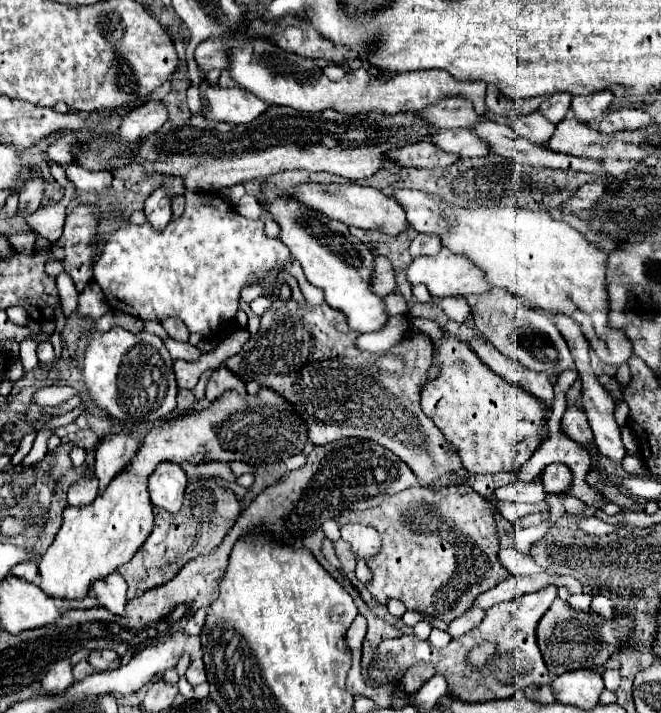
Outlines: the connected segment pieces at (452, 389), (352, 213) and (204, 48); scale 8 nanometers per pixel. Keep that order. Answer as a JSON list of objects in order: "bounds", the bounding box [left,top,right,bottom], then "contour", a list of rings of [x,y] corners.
[{"bounds":[421,335,545,473],"contour":[[[445,335],[439,343],[441,373],[421,391],[421,409],[449,443],[457,447],[469,473],[519,471],[543,441],[545,411],[539,399],[503,381],[479,361],[473,349]]]},{"bounds":[291,183,407,235],"contour":[[[299,183],[291,189],[291,197],[295,201],[307,205],[309,209],[315,209],[331,219],[337,219],[345,225],[361,227],[361,229],[379,229],[387,235],[397,235],[407,227],[405,211],[397,205],[393,197],[385,197],[379,189],[373,187],[361,187],[357,183]]]},{"bounds":[195,41,227,73],"contour":[[[207,41],[201,43],[195,49],[195,63],[197,67],[207,73],[211,69],[225,69],[227,67],[227,53],[225,53],[225,45],[215,43],[215,41]]]}]

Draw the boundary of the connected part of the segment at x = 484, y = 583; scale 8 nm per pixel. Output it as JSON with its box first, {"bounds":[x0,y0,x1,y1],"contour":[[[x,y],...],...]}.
{"bounds":[339,485,511,623],"contour":[[[415,485],[395,493],[377,507],[345,513],[339,525],[343,523],[371,525],[381,535],[381,551],[367,561],[373,577],[366,588],[383,605],[390,599],[399,599],[413,611],[451,623],[481,593],[511,575],[497,559],[493,505],[467,485],[439,491]]]}

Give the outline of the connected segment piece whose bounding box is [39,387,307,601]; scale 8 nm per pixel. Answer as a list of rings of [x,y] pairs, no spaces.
[[[261,387],[261,391],[255,397],[251,397],[251,395],[241,397],[235,391],[227,391],[225,395],[221,395],[217,401],[213,401],[203,411],[193,411],[193,413],[185,415],[183,419],[171,419],[169,423],[165,423],[161,427],[153,427],[149,431],[149,435],[145,437],[139,453],[135,455],[135,461],[131,461],[131,465],[109,483],[105,493],[101,493],[87,507],[67,507],[63,511],[63,525],[61,525],[55,541],[49,545],[47,553],[39,561],[41,591],[53,599],[71,599],[71,601],[83,599],[87,595],[87,591],[91,589],[93,581],[107,577],[109,573],[113,573],[117,567],[125,565],[133,557],[137,547],[141,547],[145,543],[145,539],[149,537],[149,533],[153,529],[153,505],[151,505],[151,499],[147,493],[147,477],[153,473],[157,463],[161,463],[161,461],[173,461],[173,463],[181,463],[181,461],[193,461],[193,463],[247,461],[251,465],[259,465],[263,461],[265,463],[281,461],[281,459],[295,455],[303,449],[303,445],[307,443],[305,431],[307,431],[307,427],[293,413],[291,405],[267,387]]]

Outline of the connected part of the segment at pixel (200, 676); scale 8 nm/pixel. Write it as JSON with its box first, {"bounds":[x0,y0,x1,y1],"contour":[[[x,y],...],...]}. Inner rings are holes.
{"bounds":[185,657,205,685],"contour":[[[199,657],[197,659],[191,659],[191,665],[189,665],[185,677],[187,677],[187,681],[191,685],[199,685],[199,683],[205,681],[205,669],[203,669],[203,661]]]}

